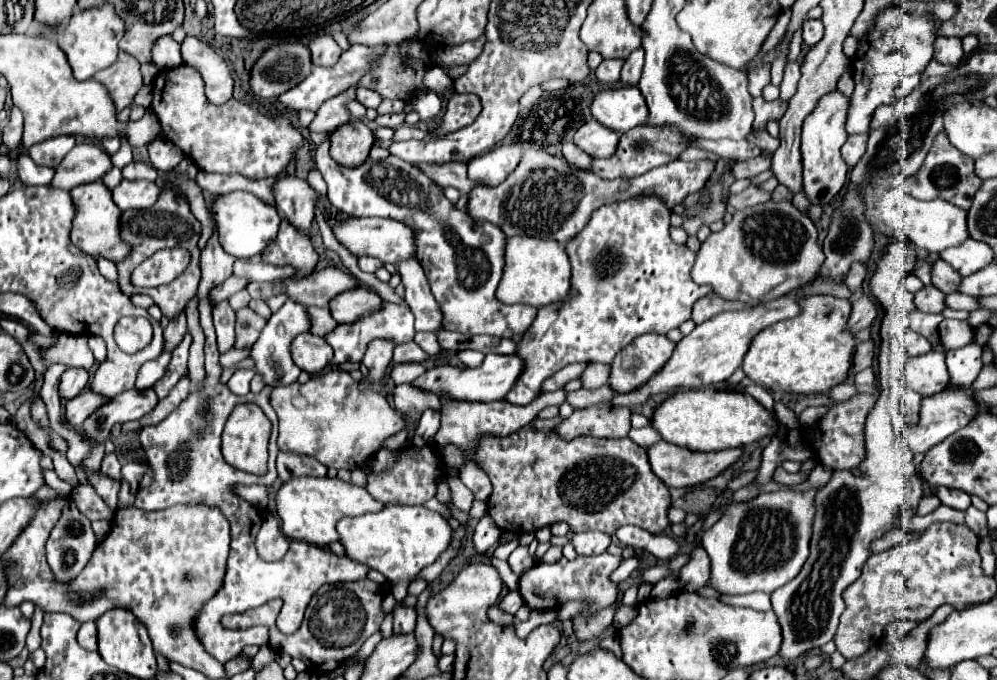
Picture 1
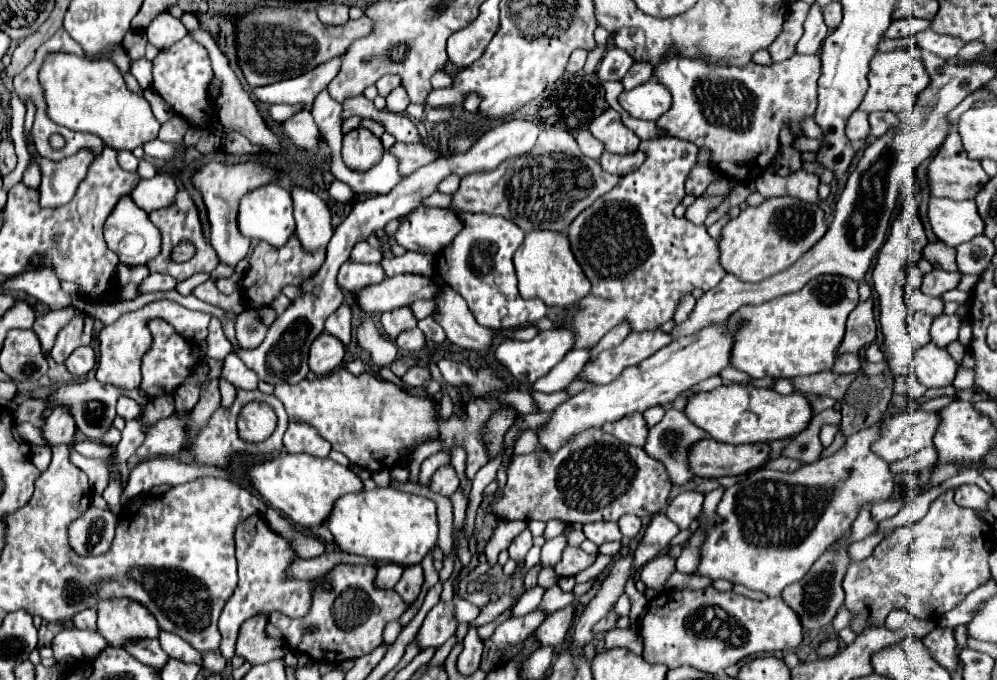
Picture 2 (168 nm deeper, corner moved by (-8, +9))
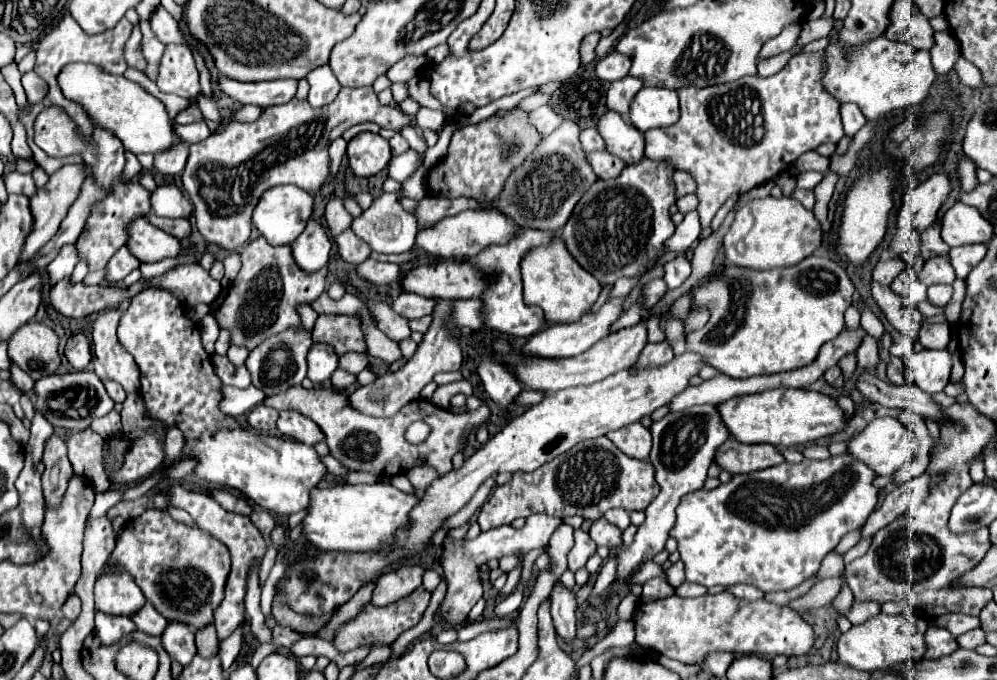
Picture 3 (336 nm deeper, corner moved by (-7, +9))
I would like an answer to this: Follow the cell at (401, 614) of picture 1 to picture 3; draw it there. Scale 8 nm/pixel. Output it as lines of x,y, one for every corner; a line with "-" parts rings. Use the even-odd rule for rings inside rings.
399,566
387,574
381,576
381,580
377,580
377,586
373,590
373,604
379,606
389,606
397,600
401,600
403,596
409,596
409,592
413,592
415,588
421,586
421,578
423,578
423,568
421,566

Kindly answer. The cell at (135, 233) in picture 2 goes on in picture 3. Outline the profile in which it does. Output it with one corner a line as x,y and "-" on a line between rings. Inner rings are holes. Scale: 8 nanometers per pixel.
137,216
135,220
131,220
127,232
127,248
141,262
159,262
169,256
179,256
183,248
177,238
155,228
147,220
147,216

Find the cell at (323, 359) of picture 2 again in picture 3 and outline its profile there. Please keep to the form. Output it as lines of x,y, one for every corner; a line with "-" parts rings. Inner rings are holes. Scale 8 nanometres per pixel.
313,344
307,356
307,364
309,364
309,372
307,372
309,380
313,384
323,384
337,370
339,356
329,344

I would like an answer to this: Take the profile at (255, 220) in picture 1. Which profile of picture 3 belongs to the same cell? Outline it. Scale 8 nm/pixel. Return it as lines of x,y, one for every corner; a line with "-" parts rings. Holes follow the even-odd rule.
273,186
269,188
253,212
253,226
265,236
271,246
291,244
305,228
305,220
309,220
313,210
313,196
297,186

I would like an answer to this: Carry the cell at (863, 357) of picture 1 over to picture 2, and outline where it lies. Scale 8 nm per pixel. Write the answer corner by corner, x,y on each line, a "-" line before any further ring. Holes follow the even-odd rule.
842,354
842,356
834,362
832,372
834,372
834,374
852,374
852,372
856,372
860,366
862,366
862,360
860,360
856,354

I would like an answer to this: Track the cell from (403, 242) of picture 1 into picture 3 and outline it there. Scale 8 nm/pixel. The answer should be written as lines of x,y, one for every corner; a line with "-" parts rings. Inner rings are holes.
465,210
465,212
459,212
457,216
447,216
433,226
419,228
415,246
439,258
461,260
461,258
475,256
477,252
481,252
481,248
487,248
489,244
505,244
515,236
515,232
517,232
517,226
513,224
513,220
507,220
507,216
497,210
479,210
479,212

